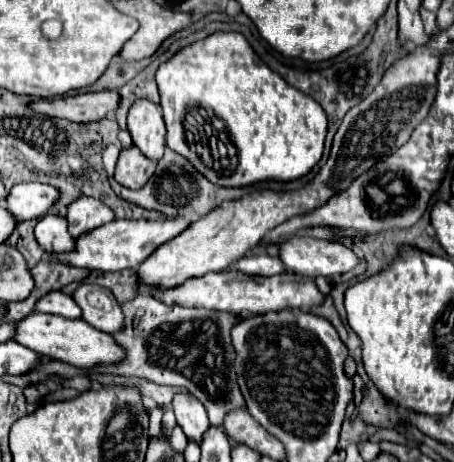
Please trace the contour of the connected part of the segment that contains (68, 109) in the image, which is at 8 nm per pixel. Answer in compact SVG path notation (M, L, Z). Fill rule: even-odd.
M88 91L76 95L62 95L54 99L38 99L30 103L32 111L48 117L60 117L76 123L90 123L112 117L118 107L118 91Z

